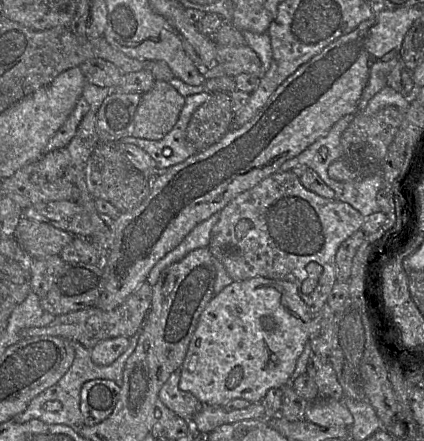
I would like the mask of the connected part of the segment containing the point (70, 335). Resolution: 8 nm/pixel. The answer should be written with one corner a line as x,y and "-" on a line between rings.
144,282
121,305
113,310
104,311
97,307
89,307
56,316
47,326
22,329
20,331
20,338
23,340
38,336
59,336
78,342
90,350
92,350
98,342
105,339
115,337
130,338
144,324
146,314
151,305
152,291
152,285

